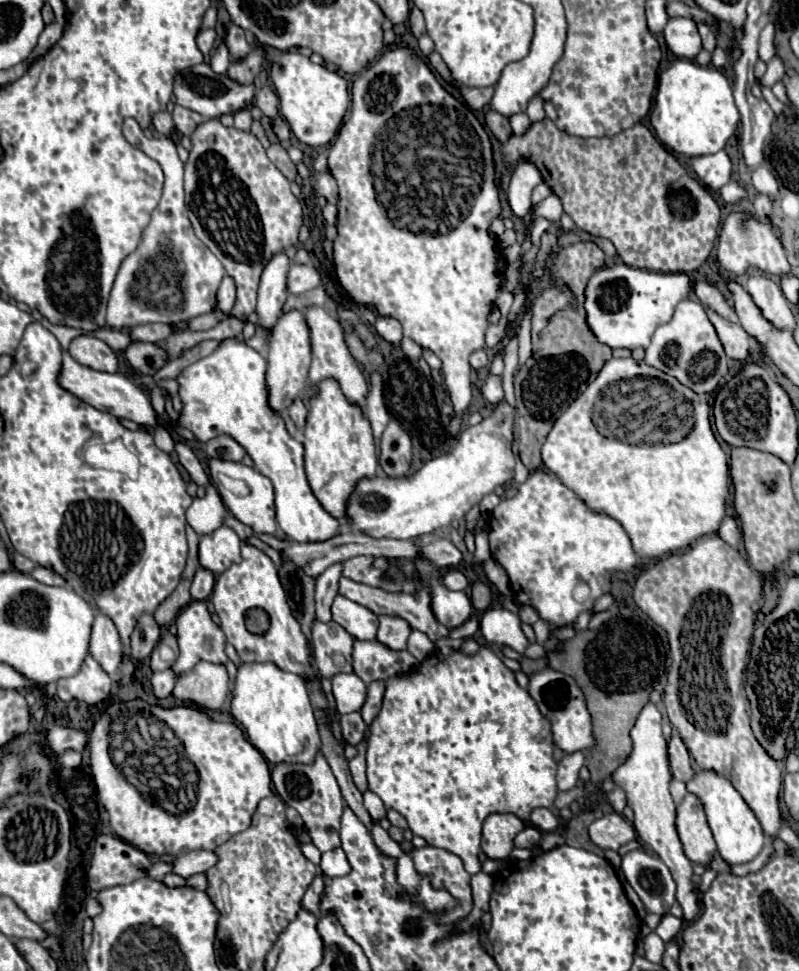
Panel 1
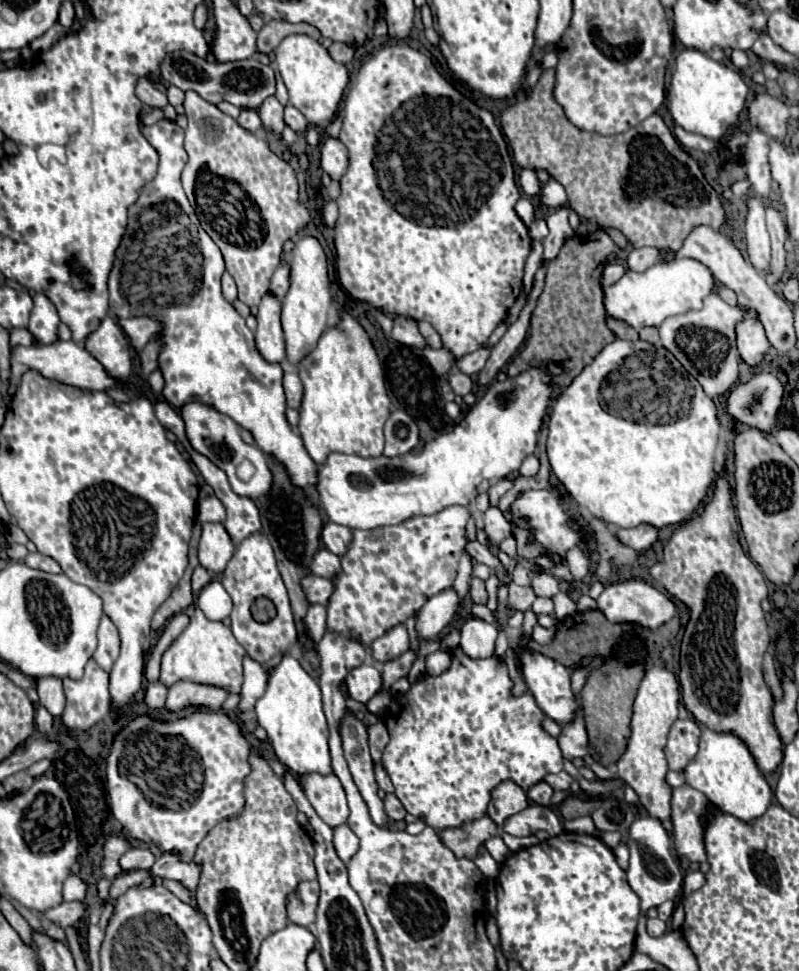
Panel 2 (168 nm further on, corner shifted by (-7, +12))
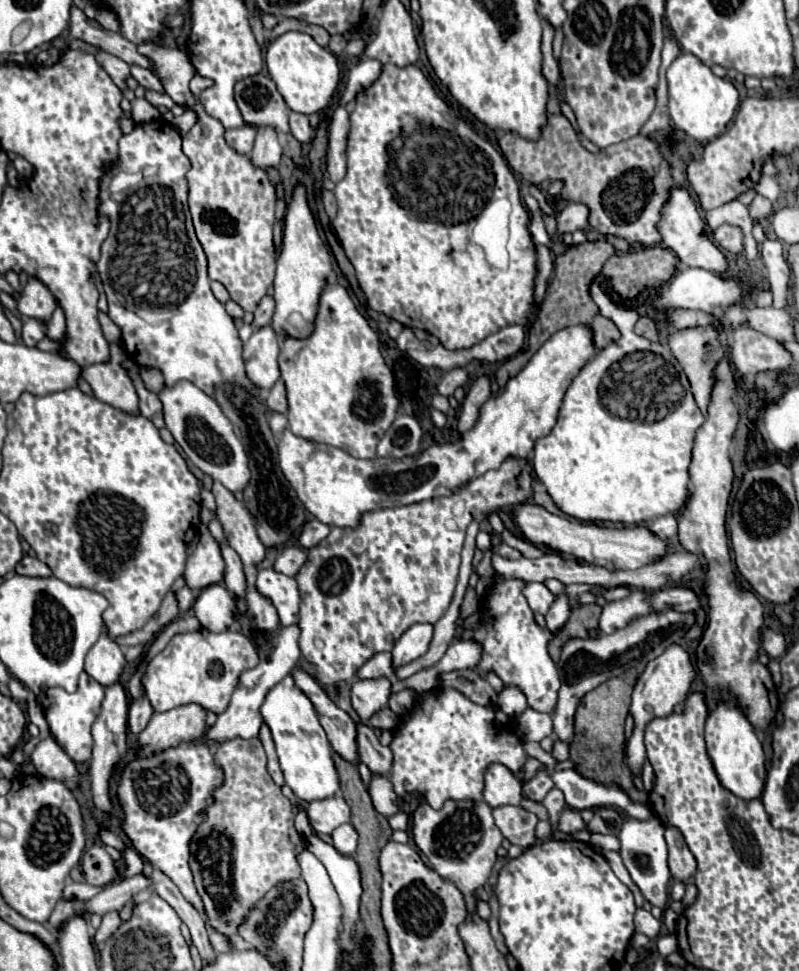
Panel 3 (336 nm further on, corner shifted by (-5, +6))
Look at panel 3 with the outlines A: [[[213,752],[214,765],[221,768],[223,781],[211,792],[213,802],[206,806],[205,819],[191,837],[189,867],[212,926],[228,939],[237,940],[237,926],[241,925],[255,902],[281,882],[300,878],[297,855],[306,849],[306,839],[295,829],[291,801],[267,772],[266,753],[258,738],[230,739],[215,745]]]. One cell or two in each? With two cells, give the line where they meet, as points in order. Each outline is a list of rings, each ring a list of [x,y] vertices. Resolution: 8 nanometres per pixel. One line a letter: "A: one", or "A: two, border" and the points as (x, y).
A: one

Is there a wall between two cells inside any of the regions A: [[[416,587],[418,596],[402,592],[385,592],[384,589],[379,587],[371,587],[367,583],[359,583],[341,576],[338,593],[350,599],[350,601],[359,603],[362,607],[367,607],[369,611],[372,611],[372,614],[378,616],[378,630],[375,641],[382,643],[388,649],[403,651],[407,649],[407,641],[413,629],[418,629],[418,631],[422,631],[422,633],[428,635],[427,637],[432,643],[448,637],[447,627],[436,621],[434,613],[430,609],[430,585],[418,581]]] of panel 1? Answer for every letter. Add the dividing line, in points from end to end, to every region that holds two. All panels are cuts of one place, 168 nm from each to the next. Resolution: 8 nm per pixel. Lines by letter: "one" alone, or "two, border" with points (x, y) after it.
A: two, border (378, 616), (380, 614), (396, 616), (401, 618), (412, 629)

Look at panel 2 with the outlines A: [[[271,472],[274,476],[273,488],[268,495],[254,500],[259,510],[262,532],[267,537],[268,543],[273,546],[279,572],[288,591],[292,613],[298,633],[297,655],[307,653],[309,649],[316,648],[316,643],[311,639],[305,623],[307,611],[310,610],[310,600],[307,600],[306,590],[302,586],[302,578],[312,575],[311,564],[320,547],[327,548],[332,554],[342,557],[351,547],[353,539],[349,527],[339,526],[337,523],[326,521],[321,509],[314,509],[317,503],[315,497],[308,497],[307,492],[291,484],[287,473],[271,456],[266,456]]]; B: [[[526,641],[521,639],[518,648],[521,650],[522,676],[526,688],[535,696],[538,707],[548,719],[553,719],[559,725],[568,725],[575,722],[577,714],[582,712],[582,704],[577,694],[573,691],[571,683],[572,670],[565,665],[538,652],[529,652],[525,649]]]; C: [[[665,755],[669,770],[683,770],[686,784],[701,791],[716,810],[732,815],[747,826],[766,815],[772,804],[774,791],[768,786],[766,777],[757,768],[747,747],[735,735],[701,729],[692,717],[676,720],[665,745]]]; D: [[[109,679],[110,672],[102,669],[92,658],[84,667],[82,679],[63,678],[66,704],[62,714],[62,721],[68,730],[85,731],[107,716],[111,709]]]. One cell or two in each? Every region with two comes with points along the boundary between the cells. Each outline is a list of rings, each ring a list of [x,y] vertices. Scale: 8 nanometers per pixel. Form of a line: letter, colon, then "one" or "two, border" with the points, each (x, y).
A: two, border (325, 520), (320, 531), (322, 546)
B: one
C: two, border (702, 729), (698, 739), (697, 750), (683, 770)
D: one

